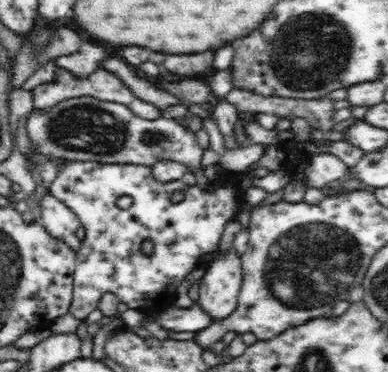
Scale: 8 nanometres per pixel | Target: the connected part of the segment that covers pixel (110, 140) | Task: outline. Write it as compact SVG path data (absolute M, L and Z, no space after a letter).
M88 96L58 103L47 112L33 109L27 118L27 135L34 149L48 157L102 164L142 164L150 169L159 161L170 160L190 168L192 174L201 167L203 149L193 131L180 124L178 118L147 120L123 104Z

